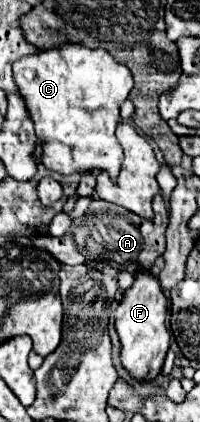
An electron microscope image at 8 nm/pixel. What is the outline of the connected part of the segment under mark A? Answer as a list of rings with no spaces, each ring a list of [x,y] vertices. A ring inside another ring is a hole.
[[[159,194],[155,196],[155,216],[149,220],[105,200],[93,200],[83,218],[75,226],[71,226],[61,238],[47,234],[33,240],[25,238],[21,240],[21,244],[51,250],[55,258],[63,264],[89,264],[99,270],[103,270],[103,266],[113,266],[113,274],[119,270],[127,270],[133,274],[139,264],[143,268],[151,268],[155,258],[165,252],[165,228],[167,206]]]

